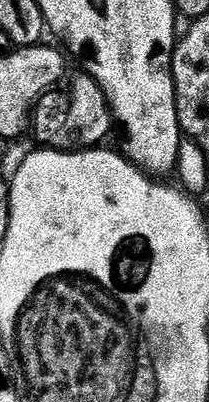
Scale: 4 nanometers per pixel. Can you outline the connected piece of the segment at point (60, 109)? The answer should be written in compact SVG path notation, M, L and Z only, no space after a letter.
M81 74L70 84L66 96L62 90L54 90L42 97L38 101L32 117L32 136L39 140L42 148L52 148L55 150L78 150L99 147L102 140L109 134L110 128L115 127L114 113L110 110L110 103L106 101L106 91L91 78L89 74Z

